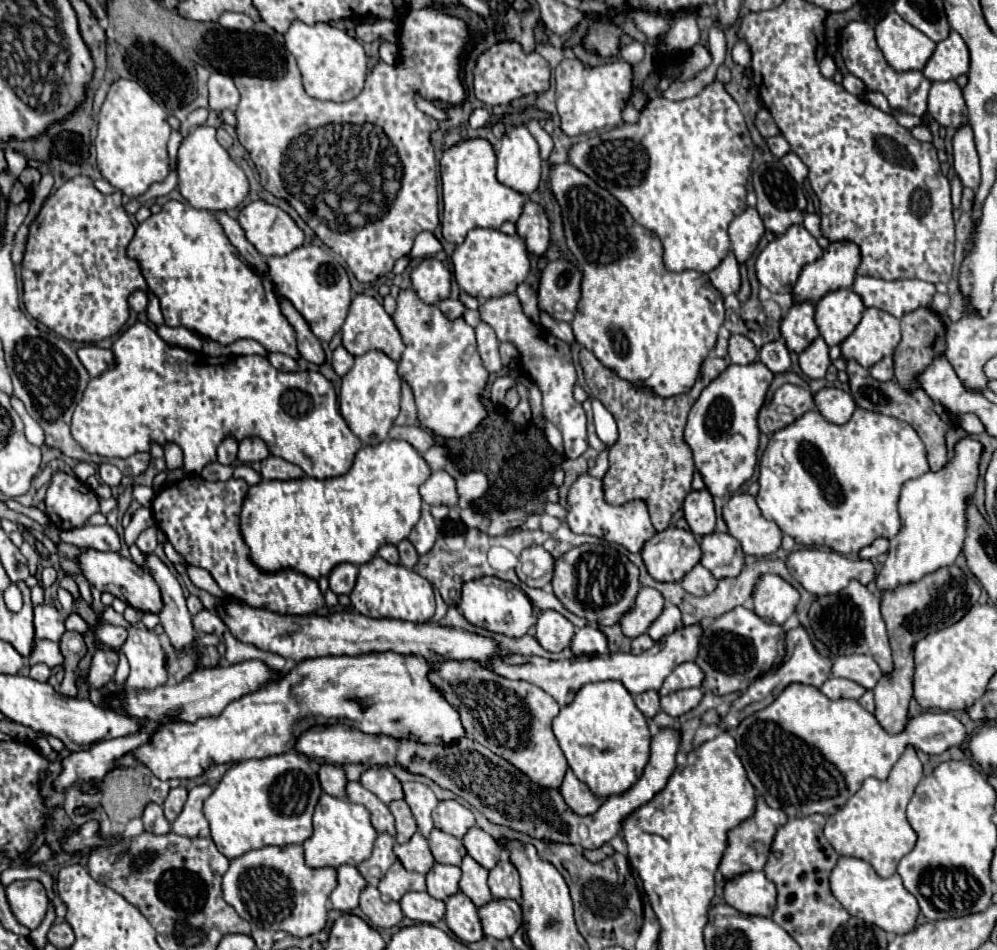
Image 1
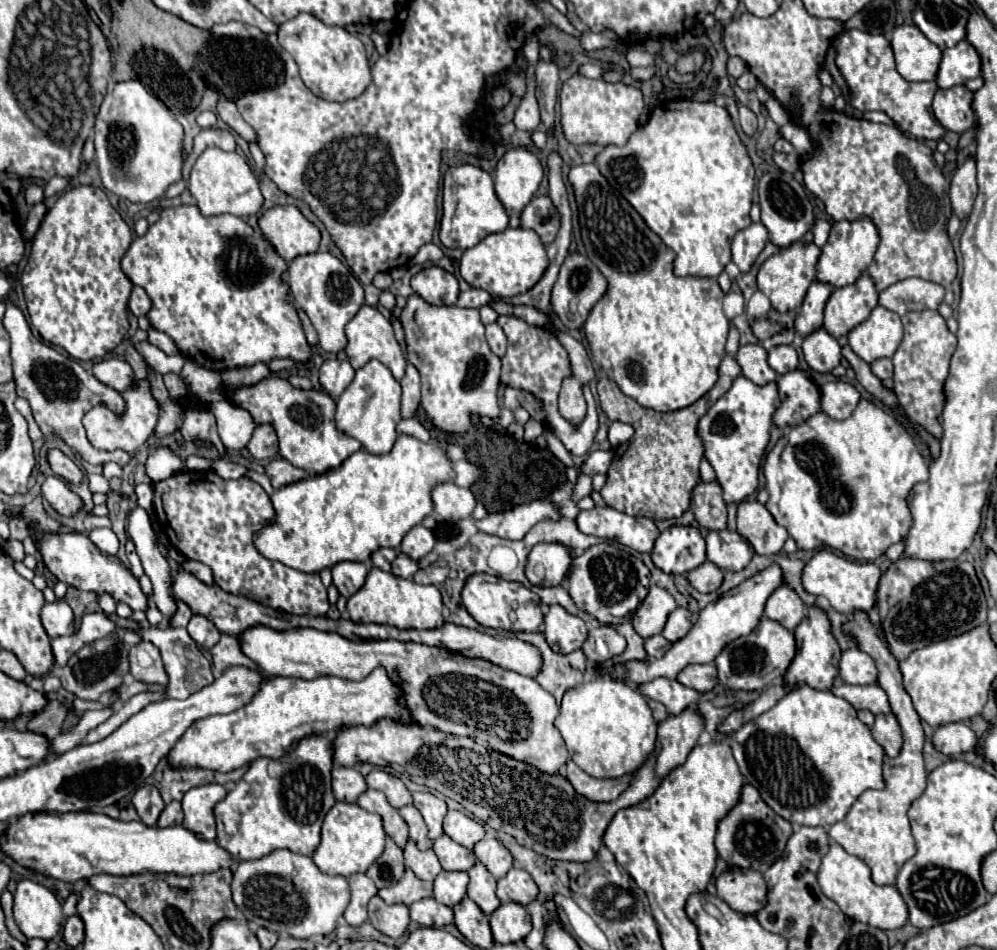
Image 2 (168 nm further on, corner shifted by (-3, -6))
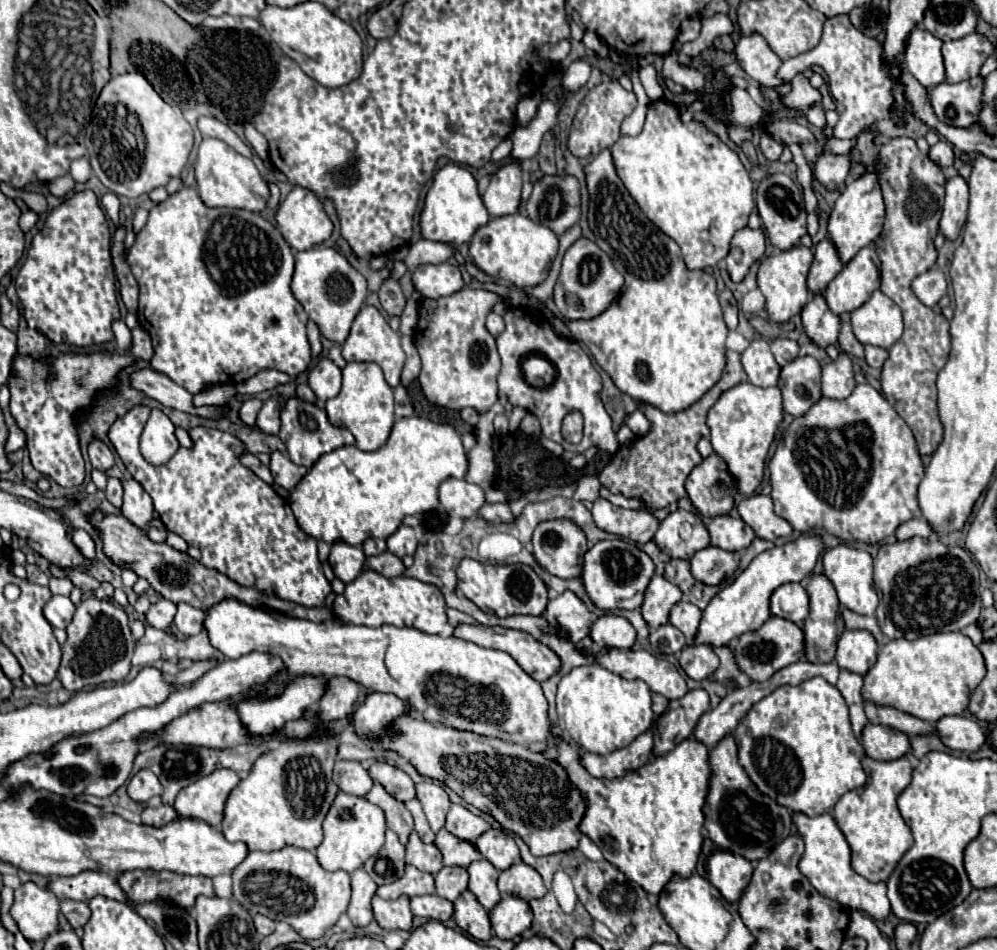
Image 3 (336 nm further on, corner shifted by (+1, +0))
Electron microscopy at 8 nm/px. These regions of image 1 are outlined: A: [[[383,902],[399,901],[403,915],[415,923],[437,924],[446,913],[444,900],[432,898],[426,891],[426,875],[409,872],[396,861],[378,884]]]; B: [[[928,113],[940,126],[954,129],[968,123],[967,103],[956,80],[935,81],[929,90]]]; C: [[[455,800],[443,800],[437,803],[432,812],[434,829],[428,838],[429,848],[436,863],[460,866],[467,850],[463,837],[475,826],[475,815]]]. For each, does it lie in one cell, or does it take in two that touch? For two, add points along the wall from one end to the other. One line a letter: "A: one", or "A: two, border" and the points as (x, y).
A: two, border (425, 891), (411, 890), (405, 893), (399, 901)
B: one
C: two, border (434, 828), (442, 829), (461, 839)

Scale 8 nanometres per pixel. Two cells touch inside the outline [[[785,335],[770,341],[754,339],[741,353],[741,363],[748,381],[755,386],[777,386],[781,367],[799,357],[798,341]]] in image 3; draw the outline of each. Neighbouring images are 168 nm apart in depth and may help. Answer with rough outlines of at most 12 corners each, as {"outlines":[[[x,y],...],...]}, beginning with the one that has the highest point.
{"outlines":[[[782,335],[769,341],[780,367],[799,357],[798,341]],[[754,339],[741,353],[748,381],[777,386],[781,367],[768,340]]]}

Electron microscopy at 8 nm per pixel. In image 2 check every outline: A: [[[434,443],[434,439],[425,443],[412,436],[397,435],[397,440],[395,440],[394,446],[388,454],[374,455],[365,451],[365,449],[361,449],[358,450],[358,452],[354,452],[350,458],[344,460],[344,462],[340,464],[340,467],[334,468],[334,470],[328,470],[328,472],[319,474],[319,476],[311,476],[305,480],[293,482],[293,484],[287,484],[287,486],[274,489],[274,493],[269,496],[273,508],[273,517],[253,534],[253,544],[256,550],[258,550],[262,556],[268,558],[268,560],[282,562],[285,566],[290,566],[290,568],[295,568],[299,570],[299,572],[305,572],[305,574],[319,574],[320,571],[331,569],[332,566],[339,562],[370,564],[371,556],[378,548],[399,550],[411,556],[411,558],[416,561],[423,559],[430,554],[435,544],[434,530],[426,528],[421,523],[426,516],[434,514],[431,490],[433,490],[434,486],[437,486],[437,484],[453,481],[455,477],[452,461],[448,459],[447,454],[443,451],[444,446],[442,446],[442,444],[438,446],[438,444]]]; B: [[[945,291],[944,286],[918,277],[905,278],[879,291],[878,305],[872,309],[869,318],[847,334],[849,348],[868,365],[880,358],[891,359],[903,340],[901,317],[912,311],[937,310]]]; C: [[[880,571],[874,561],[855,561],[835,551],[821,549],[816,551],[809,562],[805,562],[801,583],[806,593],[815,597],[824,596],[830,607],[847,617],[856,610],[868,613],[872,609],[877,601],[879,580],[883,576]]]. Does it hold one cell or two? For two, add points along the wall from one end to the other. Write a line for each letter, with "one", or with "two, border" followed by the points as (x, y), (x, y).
A: two, border (421, 523), (418, 523), (401, 540), (398, 549)
B: two, border (878, 305), (882, 305), (901, 316)
C: one

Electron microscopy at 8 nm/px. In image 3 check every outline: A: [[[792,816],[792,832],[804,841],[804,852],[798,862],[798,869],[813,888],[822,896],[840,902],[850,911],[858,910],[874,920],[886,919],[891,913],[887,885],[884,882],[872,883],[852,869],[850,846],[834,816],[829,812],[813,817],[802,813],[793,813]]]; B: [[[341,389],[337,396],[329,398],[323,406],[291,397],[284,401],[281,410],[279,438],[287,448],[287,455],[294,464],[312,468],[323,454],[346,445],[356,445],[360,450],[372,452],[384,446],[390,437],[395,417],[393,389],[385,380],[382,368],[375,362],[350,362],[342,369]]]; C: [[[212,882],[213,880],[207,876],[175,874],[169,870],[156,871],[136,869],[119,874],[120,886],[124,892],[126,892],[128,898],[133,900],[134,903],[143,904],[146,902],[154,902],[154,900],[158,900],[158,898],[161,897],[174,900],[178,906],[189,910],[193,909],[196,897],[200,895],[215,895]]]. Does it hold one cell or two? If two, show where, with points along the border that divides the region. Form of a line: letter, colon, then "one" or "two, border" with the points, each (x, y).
A: one
B: two, border (322, 406), (327, 419), (333, 425), (347, 429), (352, 434), (355, 444)
C: one

